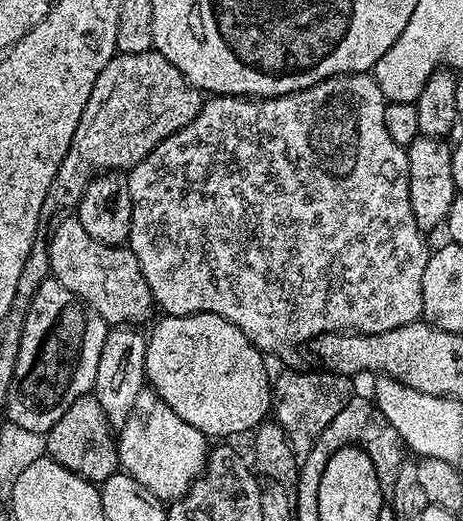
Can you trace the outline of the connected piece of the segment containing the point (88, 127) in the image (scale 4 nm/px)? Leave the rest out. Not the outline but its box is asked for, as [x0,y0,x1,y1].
[41,49,202,218]

